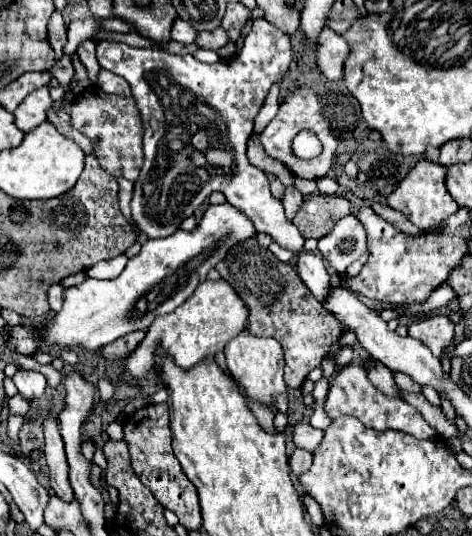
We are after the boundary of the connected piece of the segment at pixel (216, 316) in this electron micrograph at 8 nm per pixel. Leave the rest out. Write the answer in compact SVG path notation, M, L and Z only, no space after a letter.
M204 281L196 289L196 295L184 303L184 307L178 307L172 311L172 315L156 317L152 327L148 329L144 341L124 359L124 371L130 373L136 379L146 379L156 369L156 353L162 349L166 355L174 359L174 363L182 369L190 369L196 363L204 359L212 359L218 351L224 349L228 339L232 335L238 335L248 323L248 309L244 307L244 301L224 283L220 281Z

